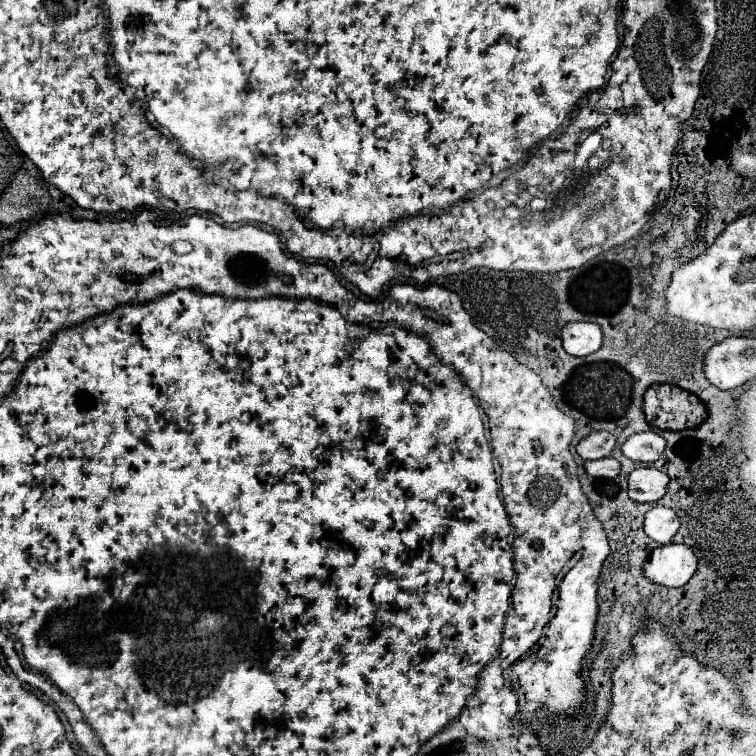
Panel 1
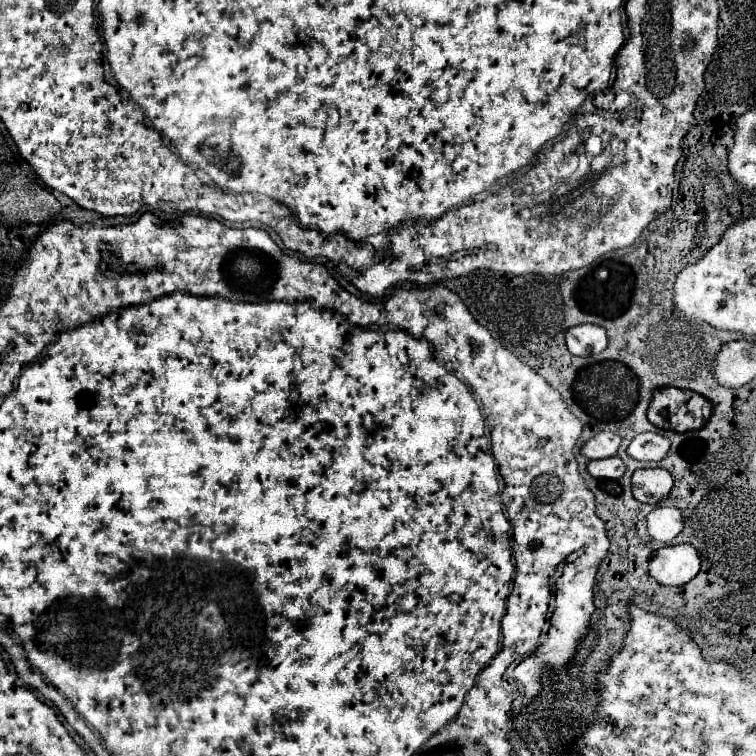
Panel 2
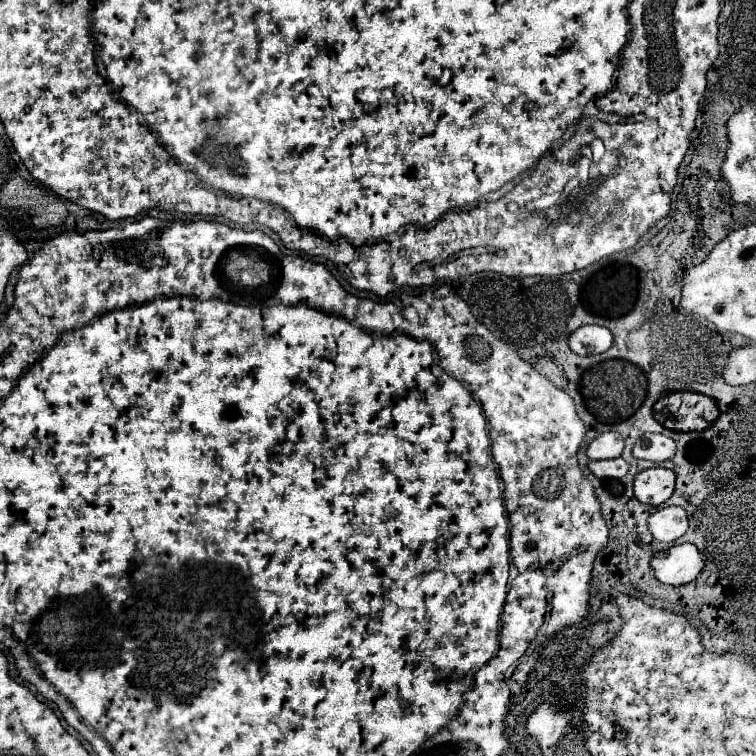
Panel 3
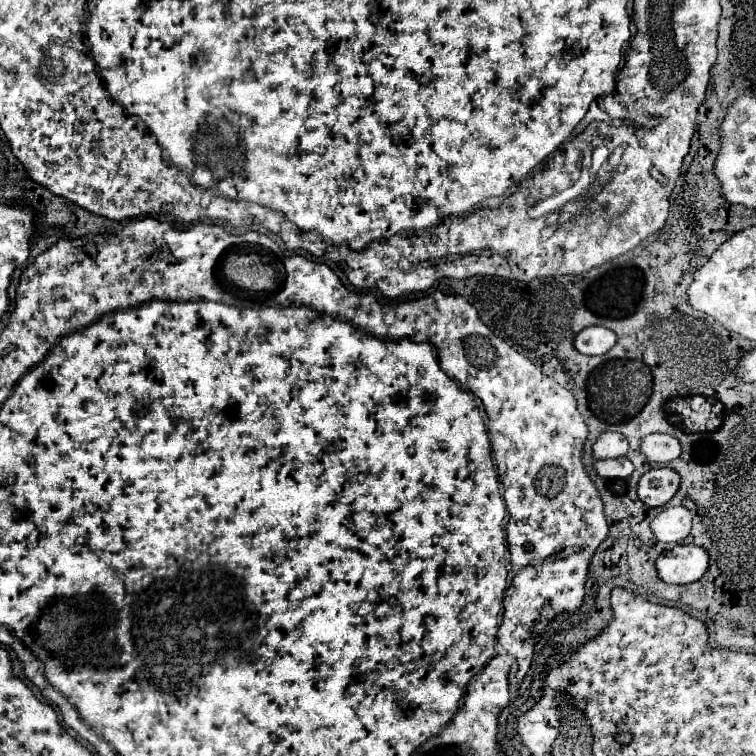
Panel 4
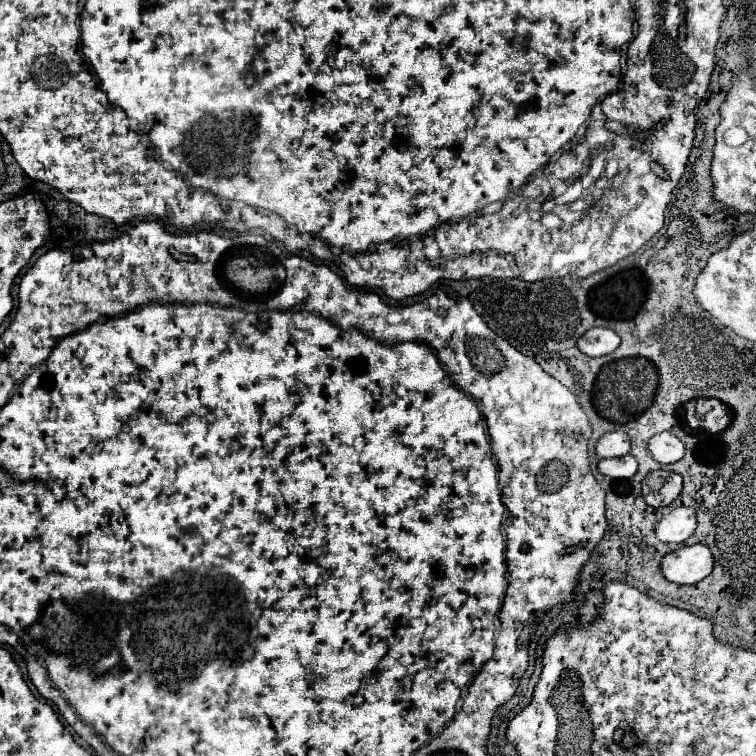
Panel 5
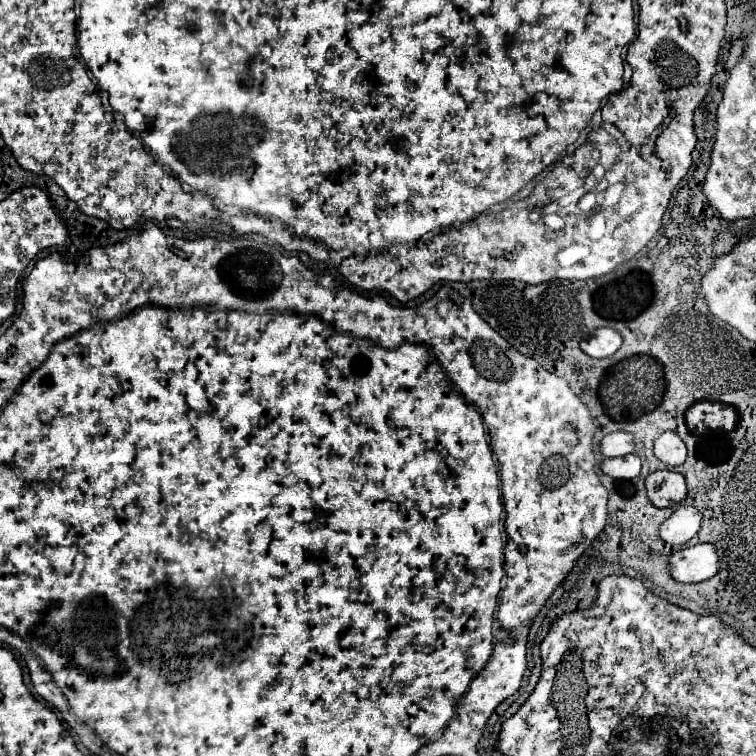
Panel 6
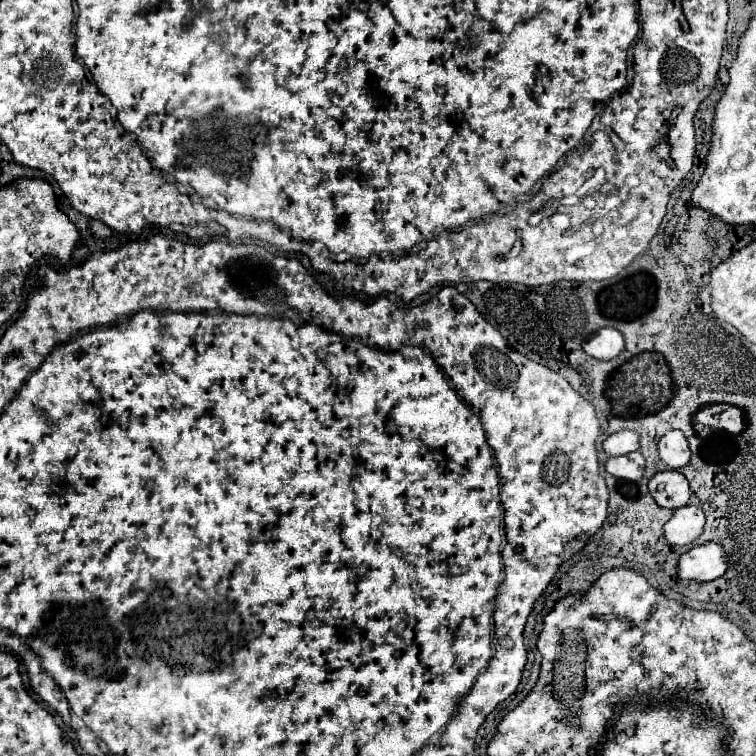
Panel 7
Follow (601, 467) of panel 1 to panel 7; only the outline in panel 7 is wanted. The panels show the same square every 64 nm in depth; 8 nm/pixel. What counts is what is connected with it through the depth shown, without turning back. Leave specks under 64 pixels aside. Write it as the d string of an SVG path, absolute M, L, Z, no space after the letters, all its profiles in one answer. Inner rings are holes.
M630 452L624 456L612 456L606 462L606 472L622 480L640 480L644 476L646 460L640 452Z

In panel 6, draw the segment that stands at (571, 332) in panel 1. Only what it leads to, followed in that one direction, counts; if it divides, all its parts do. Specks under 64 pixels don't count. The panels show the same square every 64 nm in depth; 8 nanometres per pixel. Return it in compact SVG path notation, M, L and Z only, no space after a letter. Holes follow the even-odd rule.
M598 328L586 340L580 342L580 348L592 358L608 358L622 346L622 336L614 328Z

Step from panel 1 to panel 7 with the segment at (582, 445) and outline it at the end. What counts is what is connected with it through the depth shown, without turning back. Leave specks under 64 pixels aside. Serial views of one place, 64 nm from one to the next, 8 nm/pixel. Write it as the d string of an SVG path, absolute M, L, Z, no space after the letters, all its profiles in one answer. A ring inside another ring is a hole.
M620 430L610 434L604 440L604 450L608 456L618 456L618 454L630 454L634 450L640 450L640 434L634 430Z

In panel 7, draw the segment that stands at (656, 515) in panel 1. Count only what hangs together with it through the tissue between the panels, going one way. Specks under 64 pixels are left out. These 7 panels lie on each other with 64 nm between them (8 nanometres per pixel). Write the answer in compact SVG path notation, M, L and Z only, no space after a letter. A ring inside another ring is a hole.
M684 506L674 510L674 516L664 524L664 536L674 546L694 542L704 528L704 510L700 506Z

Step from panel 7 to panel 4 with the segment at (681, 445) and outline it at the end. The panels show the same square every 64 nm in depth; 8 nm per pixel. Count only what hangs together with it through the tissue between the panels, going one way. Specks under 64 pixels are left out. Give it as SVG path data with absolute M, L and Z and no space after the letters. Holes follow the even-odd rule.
M650 434L642 440L640 448L648 456L648 460L658 464L668 464L682 454L680 442L670 434Z

